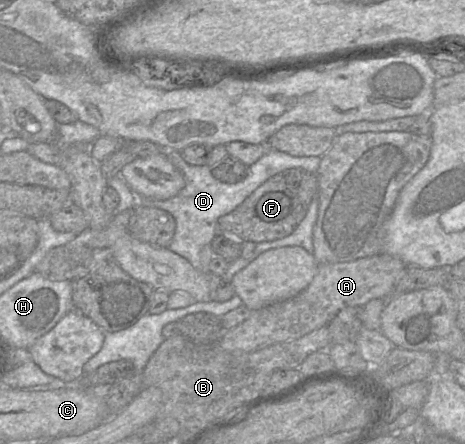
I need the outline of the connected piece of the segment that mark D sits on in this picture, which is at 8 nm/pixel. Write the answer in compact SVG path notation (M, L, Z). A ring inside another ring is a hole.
M268 148L267 152L258 161L248 166L248 173L242 181L227 184L214 178L210 167L187 164L179 151L164 149L159 154L165 154L174 167L180 171L184 177L185 186L176 196L170 199L159 200L136 195L138 206L158 208L173 216L176 229L168 249L187 260L197 269L199 269L201 250L210 245L218 233L217 222L221 216L233 211L260 185L277 173L289 168L302 168L316 174L321 161L321 157L317 156L296 157Z

